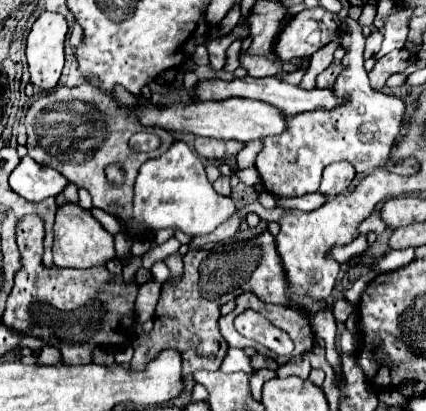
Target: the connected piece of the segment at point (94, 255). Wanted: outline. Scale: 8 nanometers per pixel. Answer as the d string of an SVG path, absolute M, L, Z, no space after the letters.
M65 203L57 207L55 213L55 243L53 243L53 259L59 267L77 267L87 269L93 265L107 263L115 257L113 235L91 215L91 211L79 207L77 203Z

